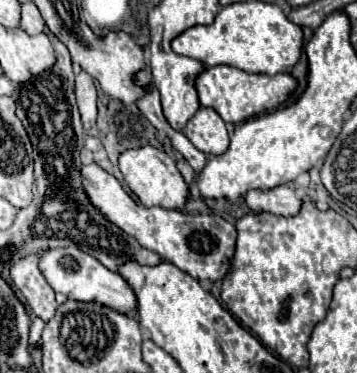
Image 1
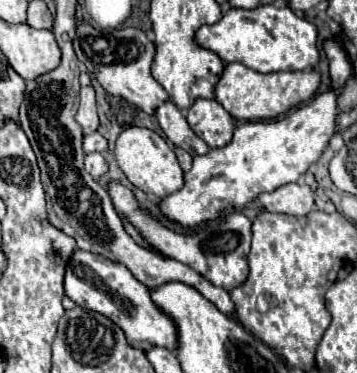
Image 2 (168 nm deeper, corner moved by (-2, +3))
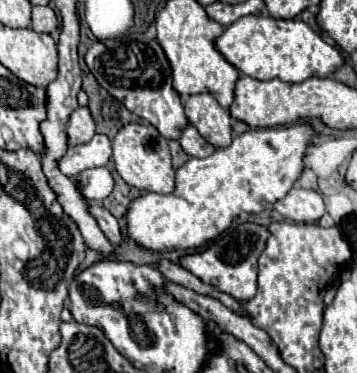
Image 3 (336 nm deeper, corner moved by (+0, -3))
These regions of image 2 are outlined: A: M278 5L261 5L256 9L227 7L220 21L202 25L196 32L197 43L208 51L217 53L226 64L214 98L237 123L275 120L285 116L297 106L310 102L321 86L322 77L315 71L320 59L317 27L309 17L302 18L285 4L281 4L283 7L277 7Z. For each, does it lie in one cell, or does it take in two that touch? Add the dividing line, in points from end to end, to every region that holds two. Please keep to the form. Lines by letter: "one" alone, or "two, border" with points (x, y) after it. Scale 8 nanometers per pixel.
A: two, border (226, 64), (229, 62), (240, 62), (258, 72), (264, 73), (314, 68)

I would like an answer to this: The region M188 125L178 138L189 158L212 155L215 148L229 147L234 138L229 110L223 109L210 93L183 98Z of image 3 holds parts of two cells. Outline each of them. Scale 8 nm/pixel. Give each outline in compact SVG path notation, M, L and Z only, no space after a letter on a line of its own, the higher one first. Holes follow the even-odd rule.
M200 93L183 98L188 124L213 147L229 147L234 138L229 110L223 109L210 93Z
M188 124L182 129L181 136L178 140L183 151L189 155L189 158L208 157L208 155L212 155L215 151L215 147L207 144L207 141L199 135L197 129L191 124Z

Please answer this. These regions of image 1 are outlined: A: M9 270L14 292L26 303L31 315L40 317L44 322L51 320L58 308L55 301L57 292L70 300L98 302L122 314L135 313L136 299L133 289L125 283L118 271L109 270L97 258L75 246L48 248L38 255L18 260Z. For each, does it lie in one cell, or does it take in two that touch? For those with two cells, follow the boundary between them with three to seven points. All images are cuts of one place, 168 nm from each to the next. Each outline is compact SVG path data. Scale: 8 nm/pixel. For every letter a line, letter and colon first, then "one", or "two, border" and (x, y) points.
A: two, border (38, 255), (37, 267), (46, 283), (56, 292)

